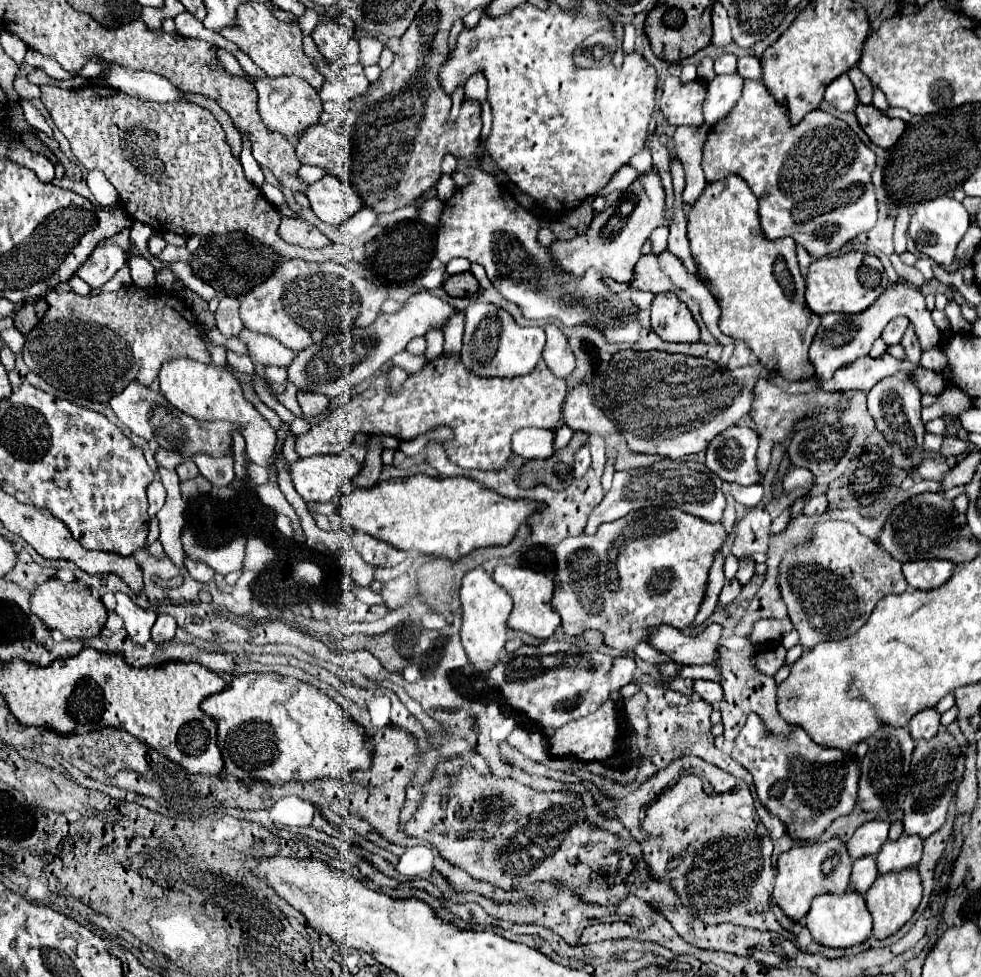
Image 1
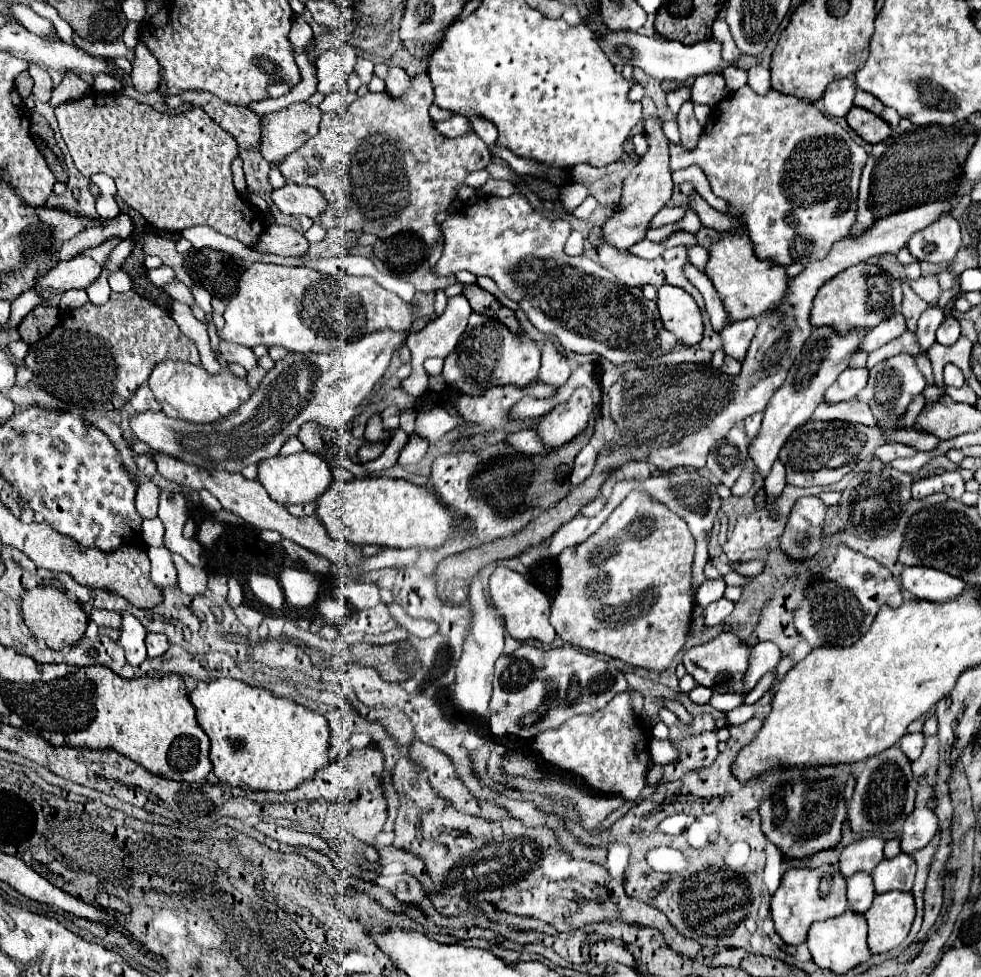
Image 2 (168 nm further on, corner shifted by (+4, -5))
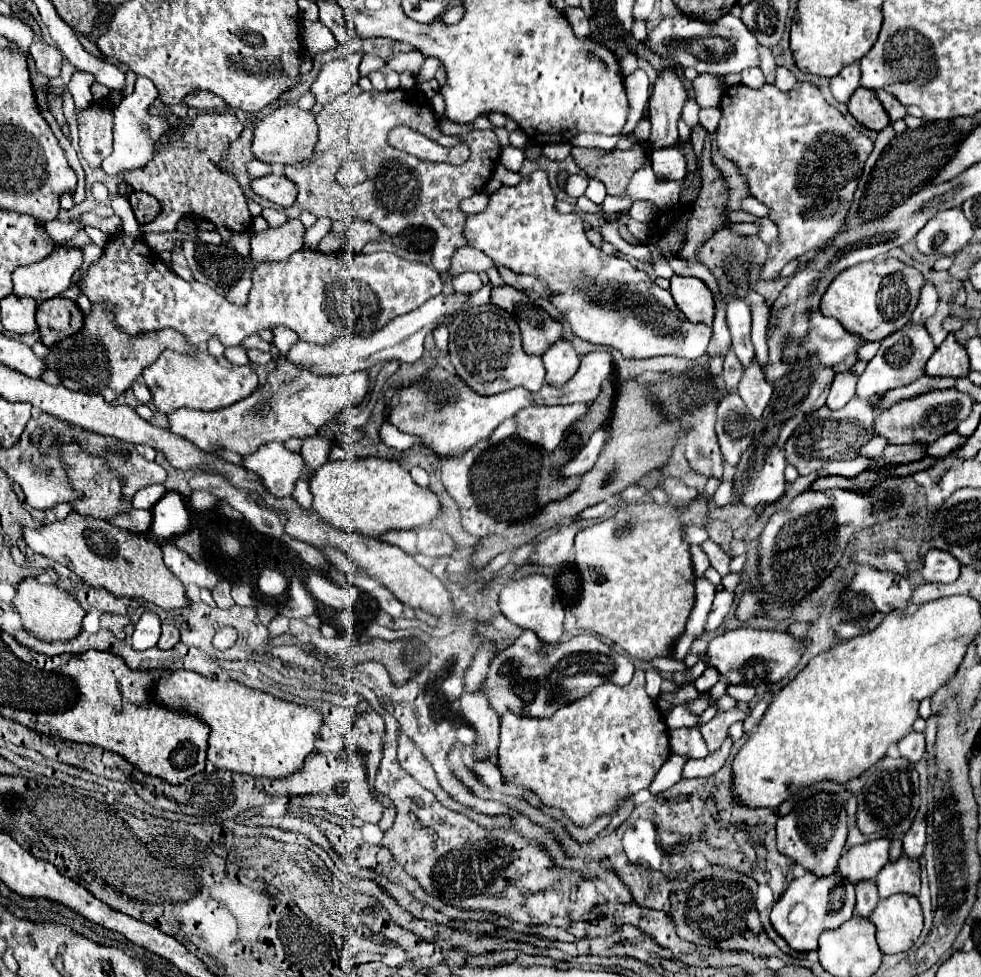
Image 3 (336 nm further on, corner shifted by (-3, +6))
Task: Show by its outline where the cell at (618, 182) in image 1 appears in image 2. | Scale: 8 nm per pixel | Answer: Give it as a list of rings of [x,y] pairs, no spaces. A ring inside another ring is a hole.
[[[570,183],[562,189],[560,193],[560,201],[562,205],[568,209],[568,211],[574,211],[586,197],[588,197],[588,189],[584,185],[578,185],[578,183]]]

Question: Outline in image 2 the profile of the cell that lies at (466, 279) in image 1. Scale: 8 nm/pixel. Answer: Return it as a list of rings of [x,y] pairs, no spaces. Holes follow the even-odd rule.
[[[466,285],[462,293],[466,295],[466,299],[470,301],[470,307],[476,313],[482,313],[482,315],[488,315],[488,317],[494,317],[494,319],[502,321],[510,331],[520,331],[520,325],[514,317],[514,311],[500,305],[498,299],[494,295],[490,295],[488,291],[480,289],[478,285]]]

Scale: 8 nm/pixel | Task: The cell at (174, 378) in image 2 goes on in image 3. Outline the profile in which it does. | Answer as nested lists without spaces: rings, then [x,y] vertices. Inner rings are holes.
[[[165,350],[151,366],[147,366],[143,370],[143,380],[161,414],[169,414],[179,408],[219,410],[243,400],[259,386],[257,374],[249,366],[235,366],[227,358],[215,358],[209,352],[177,354],[173,350]]]

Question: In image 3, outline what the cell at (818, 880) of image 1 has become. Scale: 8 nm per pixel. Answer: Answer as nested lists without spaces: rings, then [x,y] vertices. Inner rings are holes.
[[[807,872],[803,878],[795,878],[785,894],[779,898],[779,902],[771,910],[771,924],[775,932],[795,950],[795,952],[811,952],[817,950],[817,938],[825,930],[839,928],[845,924],[855,910],[855,886],[849,884],[843,878],[817,878],[815,874]],[[841,886],[845,890],[843,894],[843,906],[839,910],[831,910],[831,892]]]

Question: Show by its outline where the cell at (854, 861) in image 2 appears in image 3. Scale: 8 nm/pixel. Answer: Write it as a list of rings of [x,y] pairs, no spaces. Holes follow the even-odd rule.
[[[879,838],[847,850],[839,860],[839,872],[851,884],[875,880],[879,870],[889,862],[889,840]]]

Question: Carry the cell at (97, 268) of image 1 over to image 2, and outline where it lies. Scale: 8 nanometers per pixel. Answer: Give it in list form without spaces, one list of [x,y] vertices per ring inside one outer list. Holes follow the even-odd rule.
[[[78,255],[70,261],[58,263],[46,275],[36,281],[36,289],[42,289],[44,297],[50,299],[56,293],[64,293],[68,289],[86,289],[100,275],[100,265],[86,255]]]

